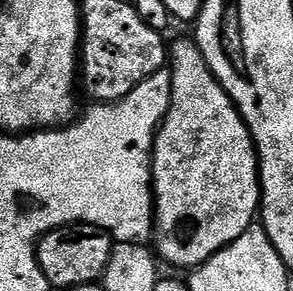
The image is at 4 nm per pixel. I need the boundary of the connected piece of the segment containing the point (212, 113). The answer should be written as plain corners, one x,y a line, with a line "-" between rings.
191,37
180,38
170,46
170,69
172,71
172,99
170,109
164,117
164,123
156,134
156,143
152,145
152,193
154,195
154,250
161,259
164,258
172,266
188,266
195,268
202,265
210,256
214,256
231,242
236,242
242,232
249,230
258,218
260,209
260,159
256,153
256,143
252,140
252,133
244,123
244,117
236,109
230,96
222,88
222,84
210,72
210,64
206,64
206,56
202,56
199,46

